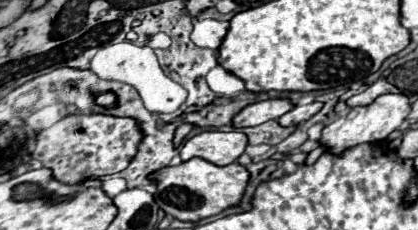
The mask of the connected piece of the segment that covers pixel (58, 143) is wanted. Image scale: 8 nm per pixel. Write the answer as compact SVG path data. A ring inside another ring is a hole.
M77 112L37 132L31 160L39 160L59 182L79 184L89 178L103 178L125 170L135 160L139 142L143 142L143 130L139 130L135 118Z

